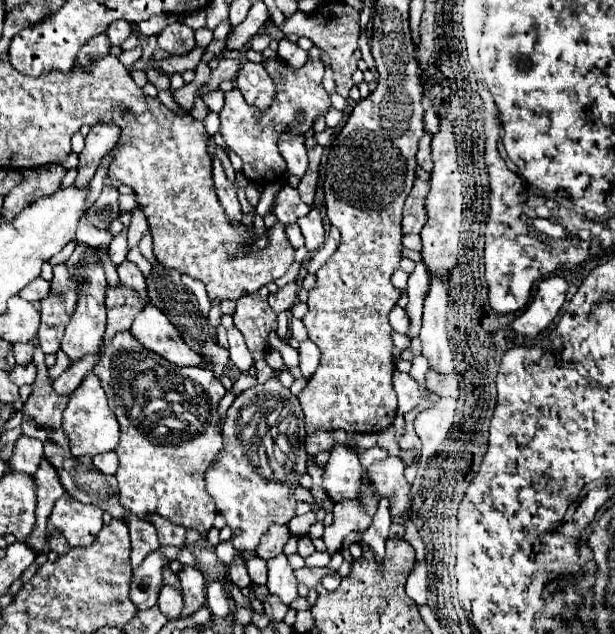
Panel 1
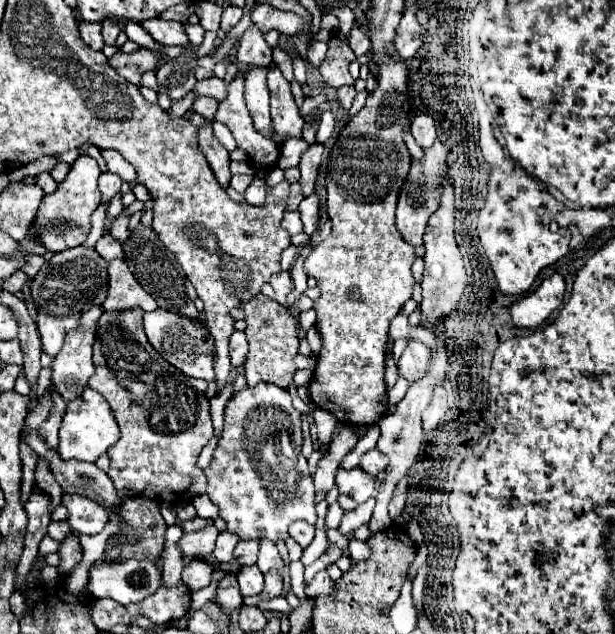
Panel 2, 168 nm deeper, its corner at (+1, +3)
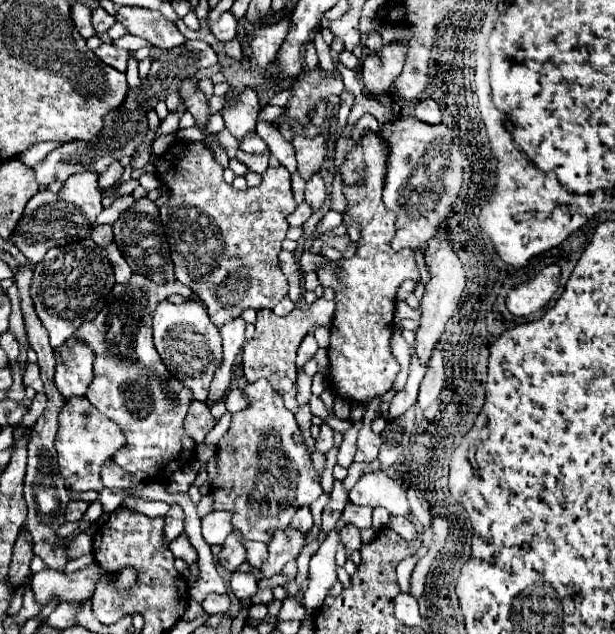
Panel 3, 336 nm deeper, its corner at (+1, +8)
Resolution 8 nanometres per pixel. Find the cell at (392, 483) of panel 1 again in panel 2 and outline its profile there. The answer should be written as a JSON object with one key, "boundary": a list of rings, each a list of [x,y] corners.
{"boundary":[[[373,448],[371,452],[367,452],[363,458],[361,458],[361,464],[359,464],[367,474],[371,476],[377,476],[379,472],[385,472],[387,464],[385,464],[385,454],[381,454],[377,448]]]}

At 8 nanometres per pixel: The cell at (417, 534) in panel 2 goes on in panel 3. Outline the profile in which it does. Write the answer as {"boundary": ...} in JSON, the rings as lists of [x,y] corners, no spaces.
{"boundary":[[[373,471],[363,475],[357,485],[349,491],[349,501],[355,505],[367,507],[383,507],[391,515],[410,514],[409,503],[405,497],[405,489],[393,481],[385,471]]]}

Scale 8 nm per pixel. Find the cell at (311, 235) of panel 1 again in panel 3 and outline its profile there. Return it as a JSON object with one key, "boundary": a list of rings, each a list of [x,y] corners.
{"boundary":[[[319,173],[311,175],[311,179],[307,179],[307,185],[305,185],[305,201],[313,207],[313,211],[323,205],[325,195],[327,195],[327,191],[325,191],[325,183],[323,183],[321,175]]]}

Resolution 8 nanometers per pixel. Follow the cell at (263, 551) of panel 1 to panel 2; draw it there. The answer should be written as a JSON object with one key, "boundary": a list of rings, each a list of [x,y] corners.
{"boundary":[[[241,540],[235,548],[237,562],[243,566],[251,566],[257,562],[257,552],[259,552],[259,540]]]}

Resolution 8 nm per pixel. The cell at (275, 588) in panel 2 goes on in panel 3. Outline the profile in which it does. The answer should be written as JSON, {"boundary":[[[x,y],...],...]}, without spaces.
{"boundary":[[[293,527],[273,531],[273,539],[269,543],[269,557],[267,557],[265,565],[261,567],[261,571],[265,573],[265,579],[269,579],[273,575],[279,575],[283,565],[287,561],[299,557],[299,553],[305,545],[307,545],[305,533],[299,533]]]}

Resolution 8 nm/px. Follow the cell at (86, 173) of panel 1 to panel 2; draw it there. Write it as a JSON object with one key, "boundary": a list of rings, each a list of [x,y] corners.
{"boundary":[[[81,154],[67,174],[67,178],[59,184],[57,192],[43,198],[43,204],[33,220],[33,232],[41,236],[41,244],[49,252],[61,252],[75,246],[81,246],[91,230],[91,214],[101,202],[101,192],[97,190],[97,178],[101,170],[97,160],[93,160],[89,154]]]}

